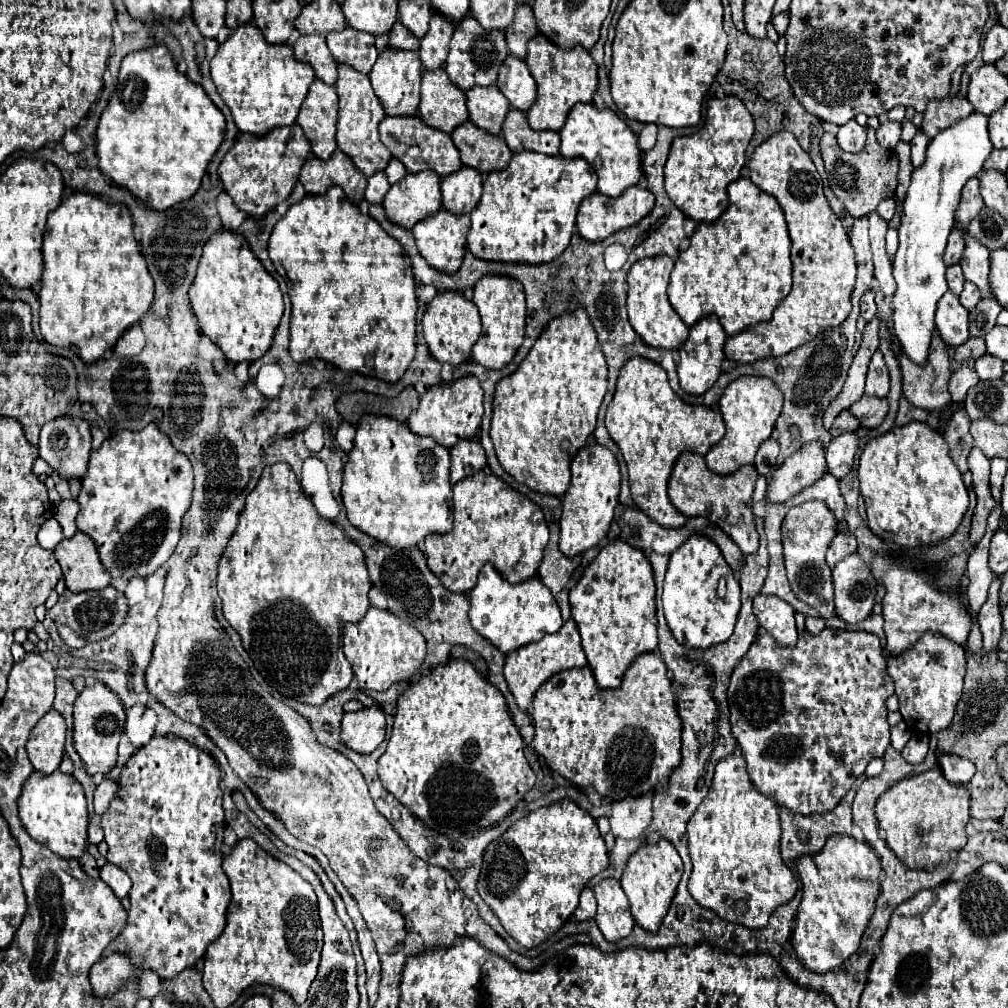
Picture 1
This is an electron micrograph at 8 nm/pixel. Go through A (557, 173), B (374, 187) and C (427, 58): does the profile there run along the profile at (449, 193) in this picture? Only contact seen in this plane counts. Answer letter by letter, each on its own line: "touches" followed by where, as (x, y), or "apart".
A: touches (480, 194)
B: apart
C: apart

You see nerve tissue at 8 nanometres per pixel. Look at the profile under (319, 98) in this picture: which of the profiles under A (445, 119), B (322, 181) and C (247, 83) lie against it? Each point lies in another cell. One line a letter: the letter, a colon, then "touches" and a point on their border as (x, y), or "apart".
A: apart
B: touches (323, 158)
C: touches (304, 99)

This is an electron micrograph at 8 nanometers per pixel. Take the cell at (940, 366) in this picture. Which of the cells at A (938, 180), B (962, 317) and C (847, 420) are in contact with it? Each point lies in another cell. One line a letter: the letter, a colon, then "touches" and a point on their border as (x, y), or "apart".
A: touches (928, 353)
B: touches (940, 337)
C: apart

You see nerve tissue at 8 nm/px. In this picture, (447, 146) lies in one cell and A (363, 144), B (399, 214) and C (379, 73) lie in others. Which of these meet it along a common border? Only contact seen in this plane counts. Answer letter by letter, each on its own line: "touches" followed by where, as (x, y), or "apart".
A: touches (380, 139)
B: touches (426, 169)
C: touches (403, 114)

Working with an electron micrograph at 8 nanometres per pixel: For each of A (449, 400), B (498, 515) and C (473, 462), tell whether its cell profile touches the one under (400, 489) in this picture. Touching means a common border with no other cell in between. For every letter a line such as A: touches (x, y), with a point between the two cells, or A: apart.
A: touches (426, 436)
B: touches (452, 517)
C: touches (450, 467)

